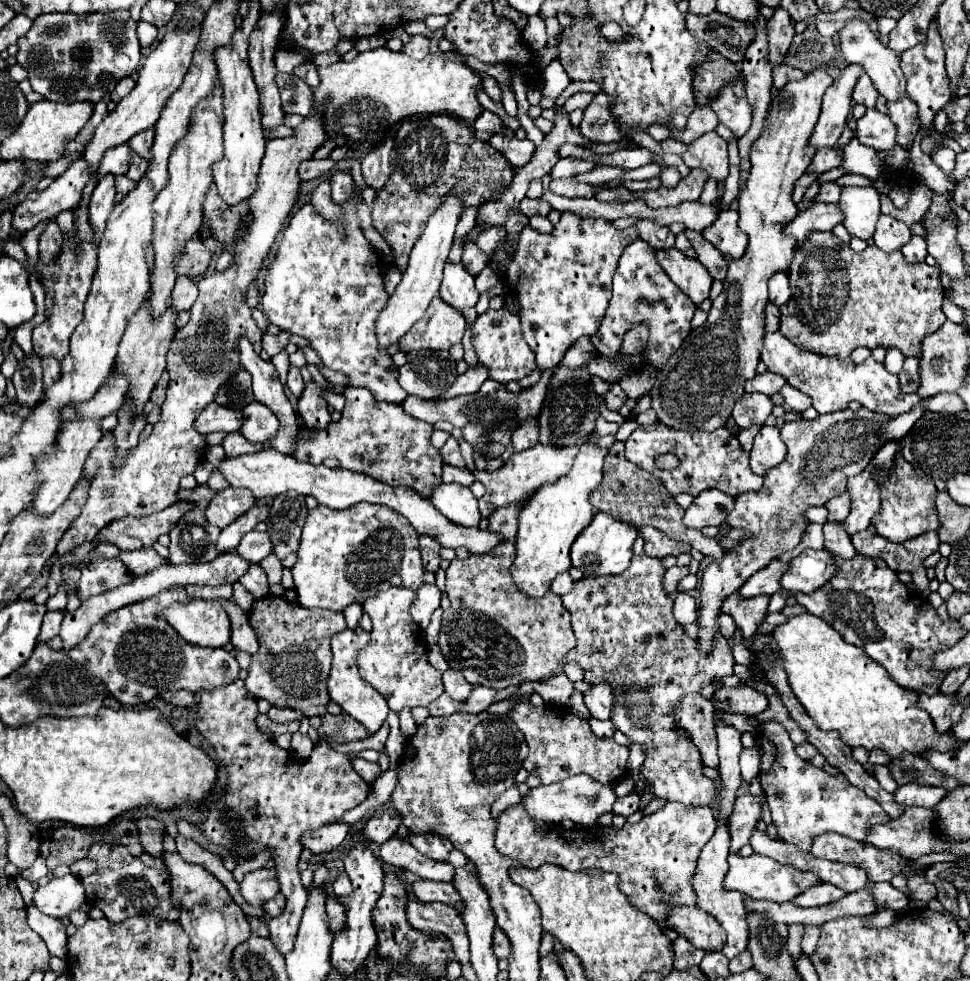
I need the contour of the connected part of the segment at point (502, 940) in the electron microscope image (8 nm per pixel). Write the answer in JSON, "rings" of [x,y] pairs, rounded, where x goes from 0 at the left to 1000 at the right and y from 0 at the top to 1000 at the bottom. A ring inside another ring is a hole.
{"rings":[[[510,946],[510,950],[508,950],[508,970],[514,979],[525,975],[525,956],[514,946]]]}

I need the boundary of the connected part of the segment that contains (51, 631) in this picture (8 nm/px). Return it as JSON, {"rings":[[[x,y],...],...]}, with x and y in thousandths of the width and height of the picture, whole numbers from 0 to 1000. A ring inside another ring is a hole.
{"rings":[[[48,624],[44,630],[44,638],[42,638],[42,646],[40,652],[48,654],[53,650],[57,650],[61,646],[61,638],[65,632],[65,624]]]}

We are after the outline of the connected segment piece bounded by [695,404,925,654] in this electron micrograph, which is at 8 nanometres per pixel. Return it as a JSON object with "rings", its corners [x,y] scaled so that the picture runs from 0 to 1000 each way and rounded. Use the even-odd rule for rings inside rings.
{"rings":[[[945,412],[943,416],[939,416],[937,420],[929,422],[929,424],[912,424],[912,422],[900,422],[894,416],[886,416],[884,420],[879,418],[867,418],[867,420],[859,420],[859,422],[851,422],[851,424],[842,424],[840,428],[820,428],[820,430],[811,430],[805,436],[805,449],[811,455],[811,469],[801,475],[795,477],[789,483],[789,491],[787,497],[780,502],[766,502],[764,506],[758,508],[758,518],[752,522],[749,526],[749,534],[752,536],[762,536],[768,540],[776,542],[776,548],[766,550],[762,559],[756,559],[747,565],[745,571],[741,573],[733,573],[723,587],[723,612],[721,612],[721,646],[719,646],[719,659],[725,667],[731,667],[731,663],[735,661],[733,654],[737,652],[737,648],[741,646],[741,626],[743,626],[743,616],[745,612],[760,603],[764,599],[764,595],[768,595],[768,591],[772,591],[772,587],[776,587],[776,583],[789,579],[789,575],[795,575],[803,565],[807,563],[815,563],[824,552],[826,546],[832,538],[830,534],[830,520],[834,516],[851,516],[857,508],[865,506],[871,502],[871,493],[873,487],[877,487],[879,483],[886,483],[894,477],[894,473],[898,471],[900,463],[919,449],[929,449],[939,436],[941,432],[954,422],[954,414]]]}

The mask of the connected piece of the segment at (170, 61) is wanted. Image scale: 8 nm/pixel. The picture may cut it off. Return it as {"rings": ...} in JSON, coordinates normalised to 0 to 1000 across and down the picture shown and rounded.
{"rings":[[[207,27],[197,29],[197,31],[185,31],[185,29],[180,29],[180,31],[172,33],[172,35],[168,37],[168,41],[166,41],[162,47],[158,47],[156,53],[154,53],[154,57],[149,59],[149,65],[147,65],[147,69],[145,69],[145,73],[143,73],[141,88],[137,90],[137,94],[135,94],[133,98],[129,98],[129,100],[121,106],[121,110],[119,110],[116,114],[112,114],[112,116],[108,118],[108,122],[100,128],[100,133],[98,133],[98,137],[96,137],[96,143],[90,147],[88,157],[86,157],[88,165],[92,167],[92,169],[90,169],[90,171],[92,171],[92,183],[90,183],[90,188],[88,188],[88,192],[86,192],[84,204],[79,206],[79,210],[77,210],[77,214],[75,214],[75,226],[77,226],[79,245],[84,245],[84,247],[88,247],[88,245],[94,247],[94,245],[96,245],[96,234],[94,234],[94,230],[92,230],[92,214],[90,214],[90,212],[92,212],[92,202],[94,202],[94,198],[96,198],[100,186],[102,186],[100,173],[102,173],[102,167],[104,167],[106,157],[108,157],[112,151],[116,151],[116,149],[121,149],[121,147],[127,147],[127,145],[133,145],[139,137],[143,137],[143,135],[147,135],[147,133],[152,133],[152,130],[158,130],[158,128],[162,126],[162,122],[164,122],[164,118],[166,118],[166,112],[170,110],[174,98],[176,98],[176,96],[187,88],[187,84],[189,84],[189,77],[191,77],[191,73],[193,73],[193,69],[195,69],[195,65],[197,65],[197,57],[199,57],[199,53],[201,53],[203,41],[205,41],[205,35],[207,35],[205,31],[207,31]]]}

